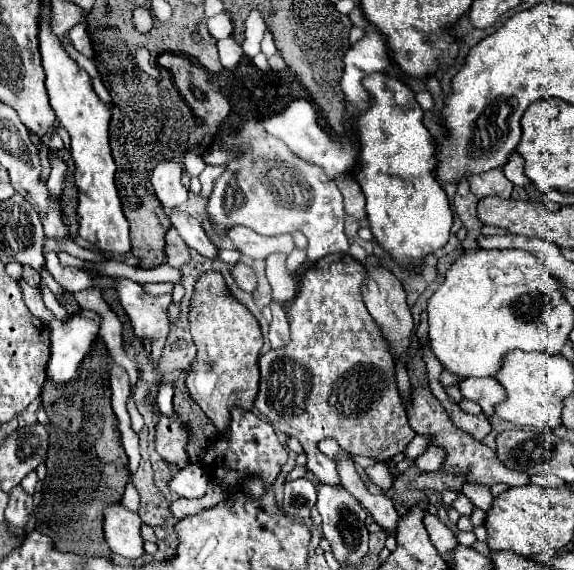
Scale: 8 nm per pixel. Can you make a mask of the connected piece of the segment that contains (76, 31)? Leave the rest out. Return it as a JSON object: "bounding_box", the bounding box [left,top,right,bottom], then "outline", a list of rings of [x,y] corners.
{"bounding_box":[69,21,93,59],"outline":[[[81,21],[79,25],[75,25],[71,31],[69,31],[69,39],[73,43],[73,47],[83,53],[85,57],[93,59],[93,41],[89,37],[89,31],[87,31],[87,25],[85,21]]]}

